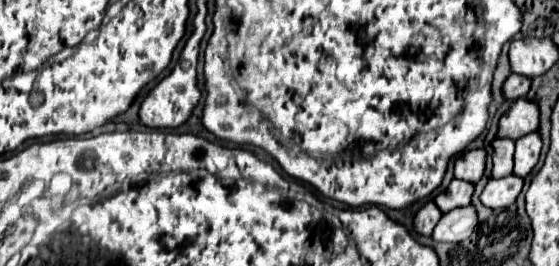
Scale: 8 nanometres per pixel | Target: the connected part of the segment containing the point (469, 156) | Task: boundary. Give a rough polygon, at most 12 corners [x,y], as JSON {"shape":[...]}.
{"shape":[[484,148],[456,158],[456,178],[476,184],[486,166]]}

